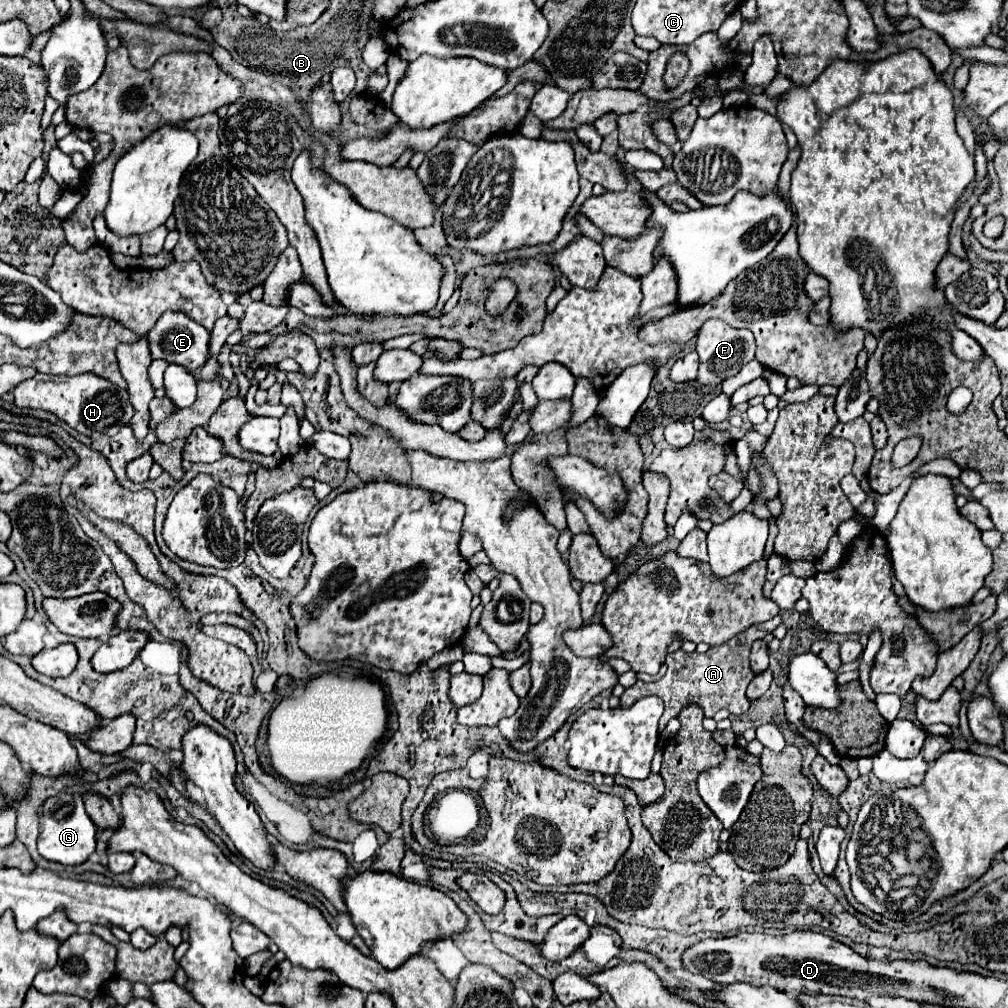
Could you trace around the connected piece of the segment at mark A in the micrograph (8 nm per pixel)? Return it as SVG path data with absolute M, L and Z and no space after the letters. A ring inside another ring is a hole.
M778 614L773 619L766 621L766 623L762 623L762 625L748 627L746 631L736 635L736 639L730 639L728 643L724 643L720 647L710 647L706 653L698 653L698 651L684 653L682 649L678 649L674 653L668 653L666 655L666 665L668 665L666 675L660 681L654 681L654 683L636 681L632 687L628 687L622 693L620 707L634 705L634 701L638 701L638 699L642 699L646 695L658 695L666 705L664 717L660 721L660 731L664 729L668 719L678 717L680 709L684 705L692 703L692 701L698 703L704 709L706 717L714 717L716 711L720 711L720 709L728 709L734 715L746 713L748 707L750 707L750 701L746 697L746 687L754 679L754 671L752 671L750 659L748 659L750 647L752 647L752 643L756 639L770 635L781 623L782 617Z

